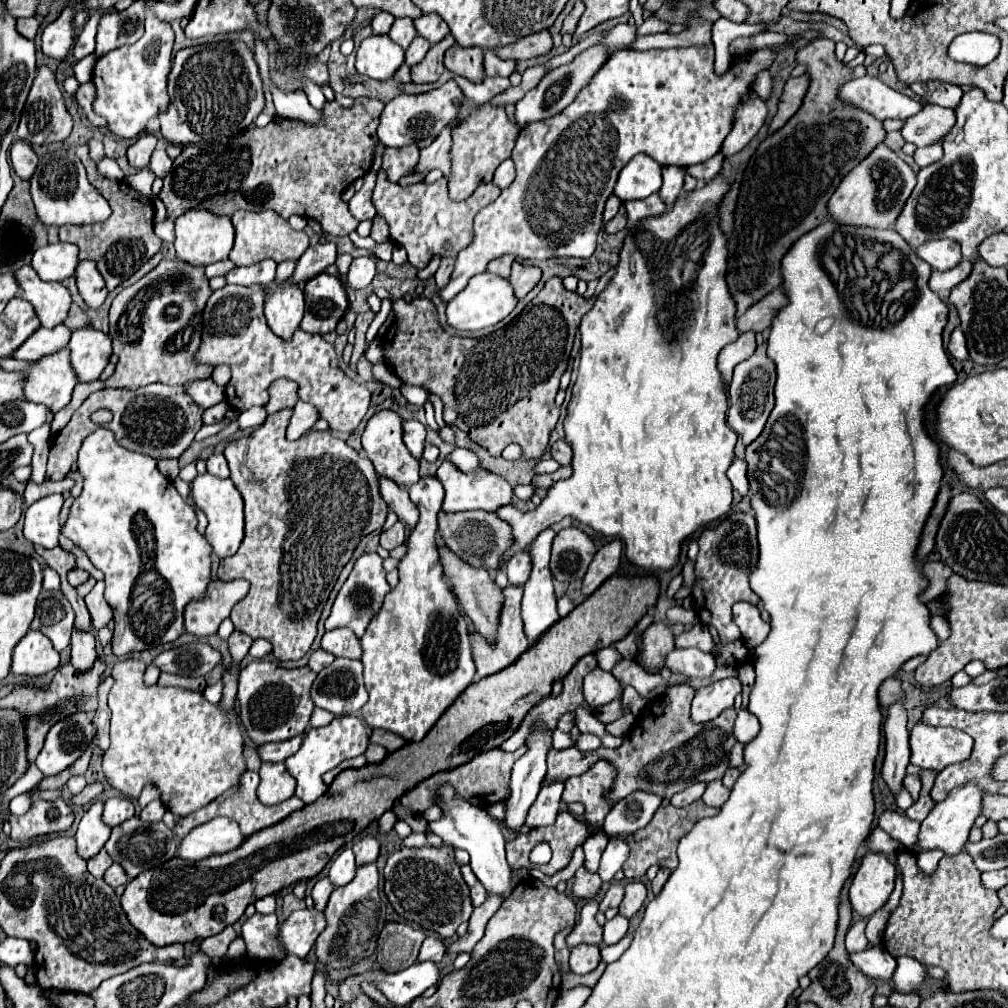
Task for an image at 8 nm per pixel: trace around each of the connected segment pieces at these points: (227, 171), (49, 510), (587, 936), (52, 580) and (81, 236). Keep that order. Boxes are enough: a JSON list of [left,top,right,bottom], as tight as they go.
[[158,98,384,236],[24,494,64,548],[566,900,602,948],[42,568,60,590],[60,146,162,290]]

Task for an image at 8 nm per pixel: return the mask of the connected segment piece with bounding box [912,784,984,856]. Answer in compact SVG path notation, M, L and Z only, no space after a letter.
M966 784L962 788L954 788L944 802L936 802L934 808L930 810L930 814L922 820L920 826L920 834L918 834L918 842L912 846L912 850L916 854L924 852L924 850L942 850L944 856L954 856L958 852L962 852L966 840L968 840L968 832L976 820L976 816L980 814L980 802L982 802L984 792L980 792L980 788L976 788L974 784Z

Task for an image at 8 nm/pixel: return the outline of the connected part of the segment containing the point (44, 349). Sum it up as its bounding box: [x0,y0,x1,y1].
[12,324,70,360]

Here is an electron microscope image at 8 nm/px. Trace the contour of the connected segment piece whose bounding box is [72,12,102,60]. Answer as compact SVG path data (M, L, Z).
M92 12L86 20L86 26L82 30L82 34L76 38L74 46L72 46L72 54L76 60L88 56L94 52L94 36L96 36L96 24L100 22L102 18L102 12Z

